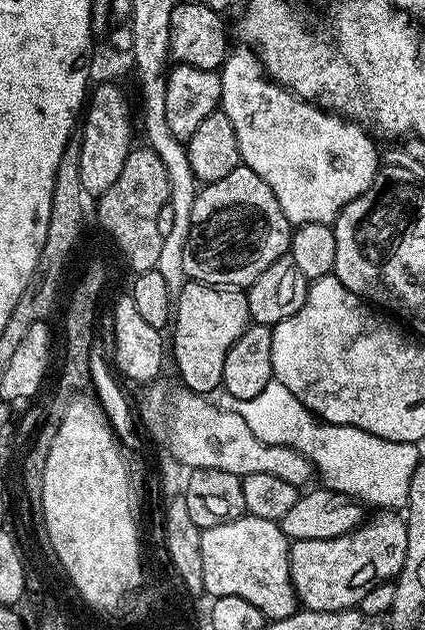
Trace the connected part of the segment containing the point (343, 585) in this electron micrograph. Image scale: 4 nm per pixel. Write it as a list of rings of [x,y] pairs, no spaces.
[[[375,512],[345,536],[291,542],[291,583],[302,609],[337,612],[358,607],[370,589],[398,579],[407,555],[407,523],[399,512]]]

